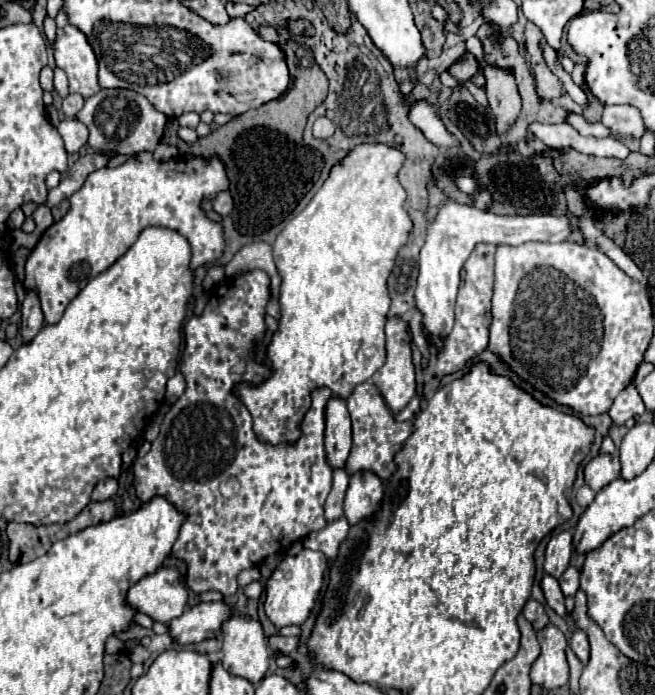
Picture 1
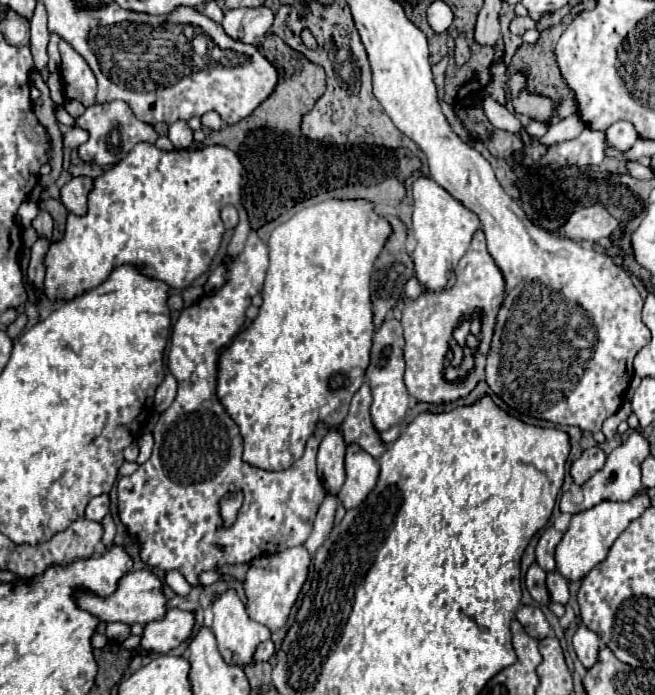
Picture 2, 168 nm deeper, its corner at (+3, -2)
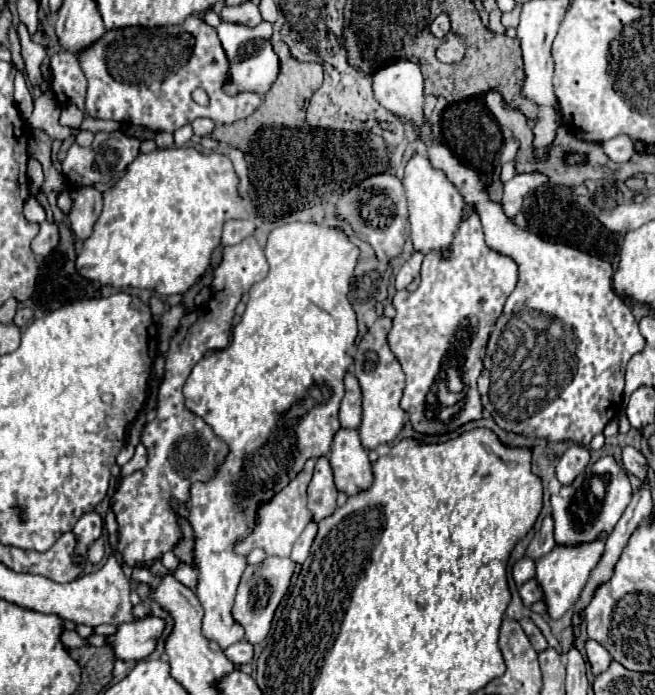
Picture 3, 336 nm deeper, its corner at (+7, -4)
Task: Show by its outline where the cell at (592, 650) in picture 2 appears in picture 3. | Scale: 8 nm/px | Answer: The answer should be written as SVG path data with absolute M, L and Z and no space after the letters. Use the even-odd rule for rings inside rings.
M587 640L587 642L585 642L585 652L587 652L587 660L589 660L591 670L593 670L595 676L607 670L607 666L609 666L609 662L611 662L611 654L609 654L599 642Z

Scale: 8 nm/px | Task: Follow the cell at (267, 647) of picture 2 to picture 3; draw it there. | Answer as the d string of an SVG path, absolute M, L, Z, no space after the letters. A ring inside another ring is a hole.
M243 640L243 642L237 642L233 646L229 646L225 650L227 658L233 660L233 664L251 664L253 662L253 644Z

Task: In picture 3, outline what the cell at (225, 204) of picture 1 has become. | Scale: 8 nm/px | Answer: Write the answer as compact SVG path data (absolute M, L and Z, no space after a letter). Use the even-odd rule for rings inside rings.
M227 220L223 226L223 238L221 244L229 246L229 244L239 244L243 238L251 236L255 230L255 224L249 220Z

